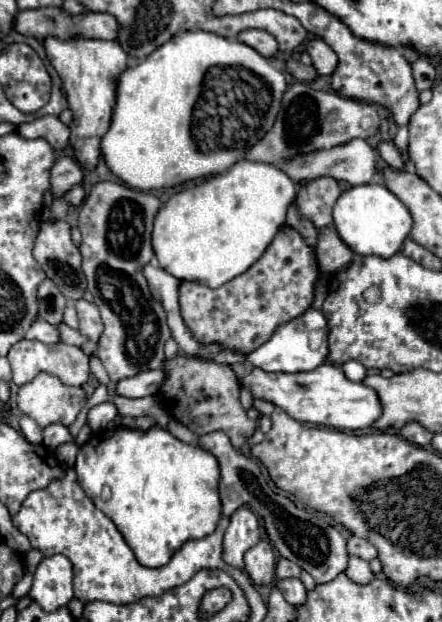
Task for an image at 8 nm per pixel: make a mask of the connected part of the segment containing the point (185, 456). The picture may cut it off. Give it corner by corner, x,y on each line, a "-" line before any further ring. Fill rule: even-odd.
156,425
148,431
118,427
94,433
88,443
96,445
82,445
78,451
74,465
78,483
84,487
94,505
114,521
144,567
164,567
186,541
202,539
216,529
222,515
222,503
218,497
220,469
210,451
204,451
200,445
182,443
170,431

